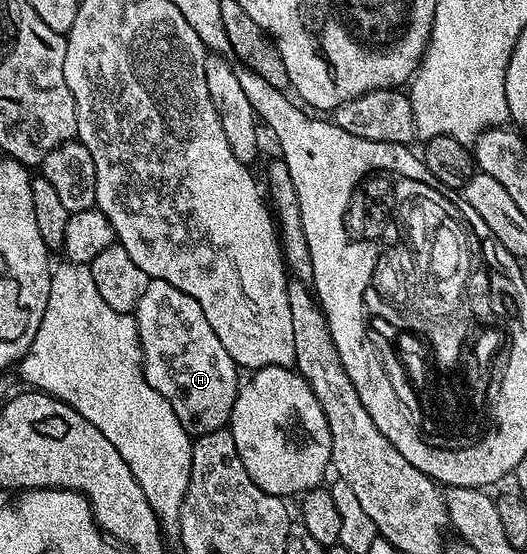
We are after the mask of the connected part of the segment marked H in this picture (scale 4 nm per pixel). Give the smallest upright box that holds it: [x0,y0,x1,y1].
[134,279,238,436]

